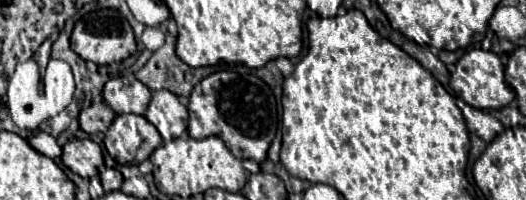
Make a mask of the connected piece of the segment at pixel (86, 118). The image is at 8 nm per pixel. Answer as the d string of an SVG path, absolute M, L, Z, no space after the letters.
M99 101L79 113L79 125L85 133L105 133L113 117L115 117L113 109L105 101Z

